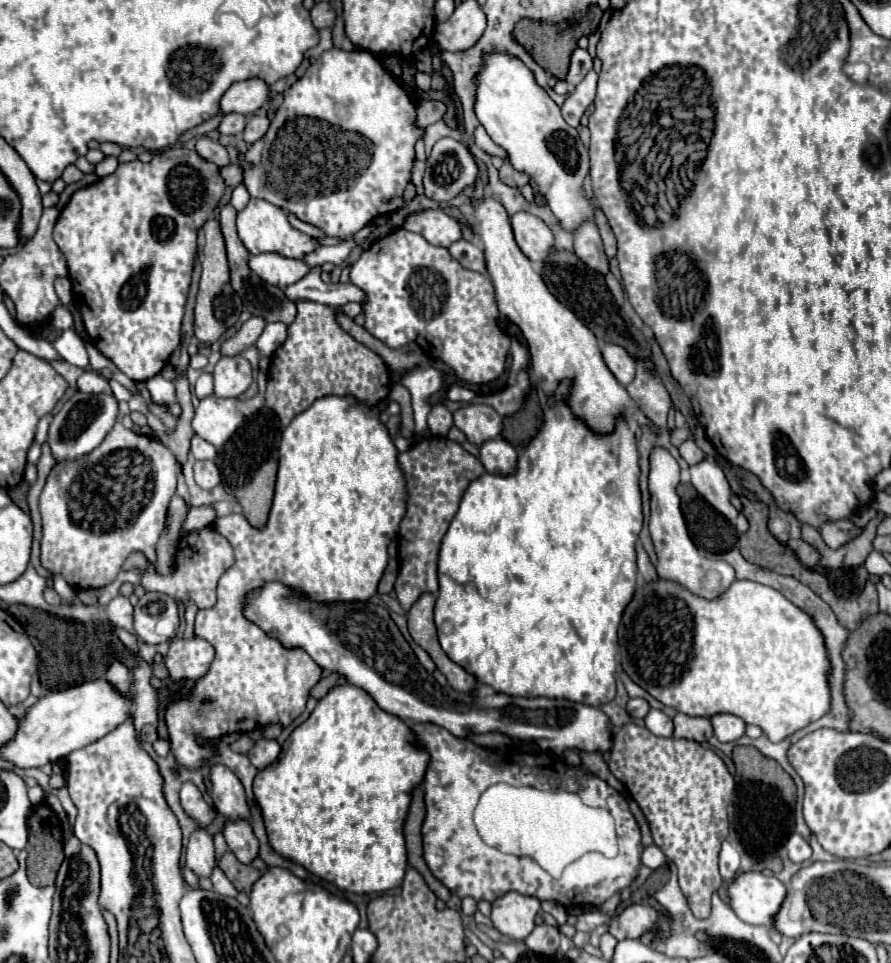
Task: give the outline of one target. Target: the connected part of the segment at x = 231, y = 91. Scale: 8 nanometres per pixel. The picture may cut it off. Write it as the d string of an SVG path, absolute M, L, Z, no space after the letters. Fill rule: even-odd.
M247 79L233 83L221 97L221 113L255 113L269 99L269 87L259 79Z

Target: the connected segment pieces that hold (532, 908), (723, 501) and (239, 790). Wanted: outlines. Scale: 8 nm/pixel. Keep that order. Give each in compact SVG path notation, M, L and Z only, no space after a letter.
M509 891L491 903L493 925L509 939L527 939L535 928L535 915L539 913L539 899Z
M703 459L697 465L689 467L691 473L691 483L693 487L719 511L723 513L729 521L735 521L739 511L731 505L731 489L727 483L727 477L723 469L713 461L713 459Z
M215 765L211 769L211 797L217 813L223 815L225 821L251 821L251 811L243 785L225 765Z

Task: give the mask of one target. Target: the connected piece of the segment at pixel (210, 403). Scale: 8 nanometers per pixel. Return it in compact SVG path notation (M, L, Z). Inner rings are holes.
M209 395L201 399L199 407L195 409L193 417L193 431L215 445L217 449L235 433L235 429L255 413L253 401L241 401L241 399L221 399L215 395Z

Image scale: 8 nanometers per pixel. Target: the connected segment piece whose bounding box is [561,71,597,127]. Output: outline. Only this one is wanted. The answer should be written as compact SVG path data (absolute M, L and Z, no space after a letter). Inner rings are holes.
M589 71L583 77L583 81L575 87L575 91L567 95L567 101L561 107L561 115L565 117L567 125L579 127L579 119L595 99L595 91L597 91L597 73Z

